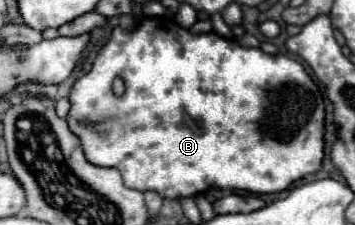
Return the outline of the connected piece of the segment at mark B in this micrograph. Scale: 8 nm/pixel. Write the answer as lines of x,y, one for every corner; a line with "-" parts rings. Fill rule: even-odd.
145,17
135,25
133,31
125,31
117,25
109,41
97,51
91,71
73,83
69,101
71,101
71,109
65,121
69,125
69,131
81,141
87,163
95,167
119,169
123,175
123,183
129,189
157,191
161,197
167,197
167,199
181,199
181,197
195,199
197,195
209,189
229,189
229,191
241,189
241,191
251,191
251,193
277,193
277,191
285,191
293,181
301,179
303,175
317,173
321,169
323,147
325,147
325,141
323,141
325,105
323,105
323,97
317,85
311,81
311,77
307,75
301,63
293,61
287,55
269,55
255,47
243,47
237,41
217,35
215,31
191,33
189,29
183,29
181,25
177,25
175,21
167,17
-
117,77
121,77
125,83
125,93
121,97
113,93
113,81

